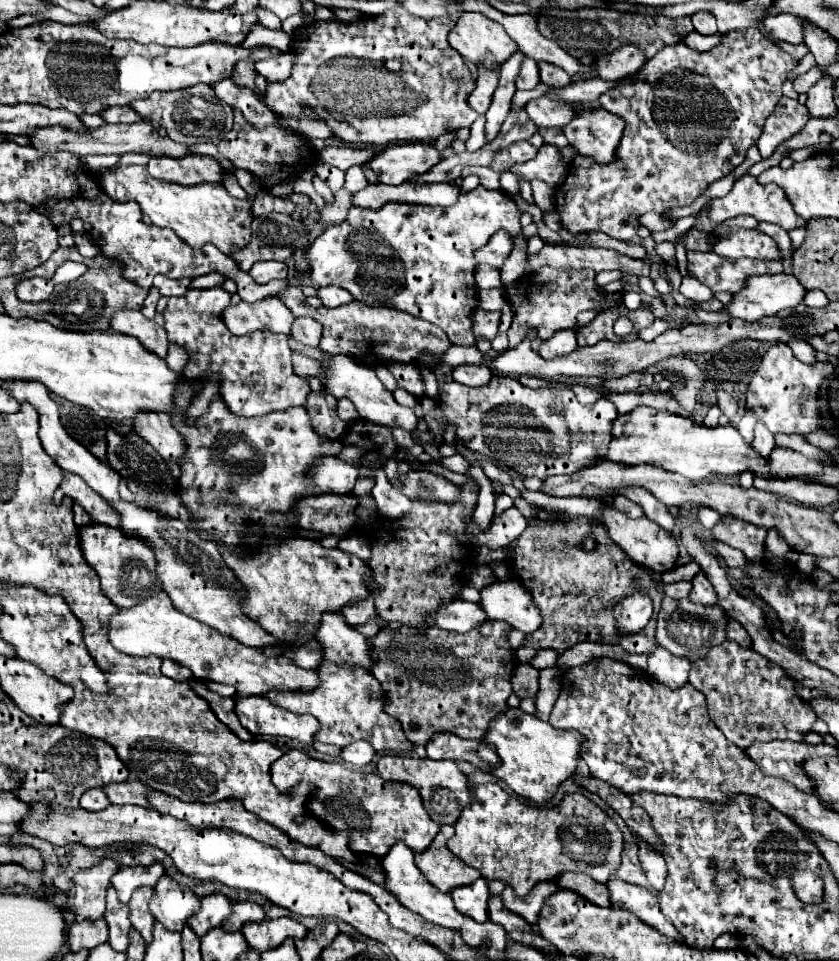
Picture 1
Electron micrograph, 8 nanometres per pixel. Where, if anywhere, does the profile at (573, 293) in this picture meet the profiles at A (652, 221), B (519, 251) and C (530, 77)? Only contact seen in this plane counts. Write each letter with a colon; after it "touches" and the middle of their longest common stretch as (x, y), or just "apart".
A: apart
B: touches (514, 279)
C: apart

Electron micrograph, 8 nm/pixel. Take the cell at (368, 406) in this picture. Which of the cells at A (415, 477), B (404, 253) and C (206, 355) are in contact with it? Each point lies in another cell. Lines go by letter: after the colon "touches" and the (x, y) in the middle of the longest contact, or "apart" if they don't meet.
A: apart
B: apart
C: touches (293, 367)

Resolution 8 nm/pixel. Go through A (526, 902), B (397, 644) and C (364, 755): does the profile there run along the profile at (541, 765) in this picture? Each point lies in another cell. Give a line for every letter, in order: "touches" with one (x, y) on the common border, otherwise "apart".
A: apart
B: touches (492, 720)
C: apart

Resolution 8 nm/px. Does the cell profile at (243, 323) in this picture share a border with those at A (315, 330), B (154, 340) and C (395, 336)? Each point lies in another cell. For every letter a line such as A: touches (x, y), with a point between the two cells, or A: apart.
A: touches (291, 326)
B: apart
C: touches (286, 305)

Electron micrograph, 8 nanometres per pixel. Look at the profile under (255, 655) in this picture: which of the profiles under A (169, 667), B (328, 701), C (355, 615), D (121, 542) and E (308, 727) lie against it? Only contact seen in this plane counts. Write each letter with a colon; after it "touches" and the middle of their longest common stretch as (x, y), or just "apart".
A: touches (180, 664)
B: touches (295, 690)
C: apart
D: touches (142, 601)
E: touches (248, 696)

